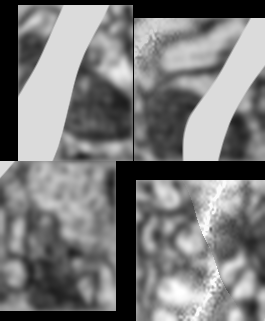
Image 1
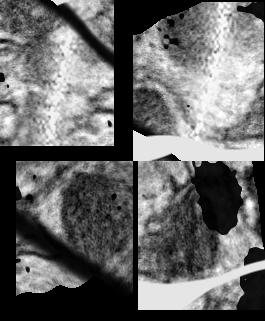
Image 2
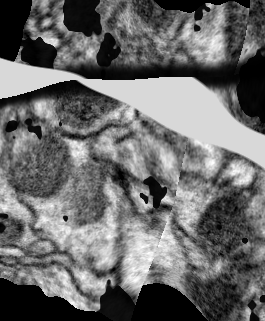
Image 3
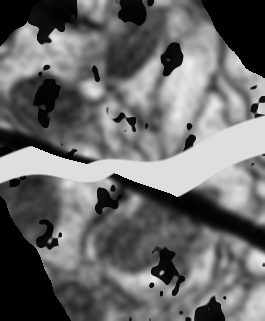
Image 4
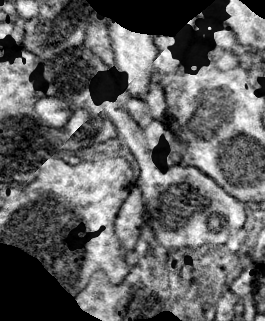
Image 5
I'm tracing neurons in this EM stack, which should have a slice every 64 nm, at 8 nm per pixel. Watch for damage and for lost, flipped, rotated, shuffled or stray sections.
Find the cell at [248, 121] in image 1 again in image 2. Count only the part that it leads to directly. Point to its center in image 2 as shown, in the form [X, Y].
[81, 204]

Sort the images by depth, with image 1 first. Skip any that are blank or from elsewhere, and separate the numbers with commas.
1, 2, 4, 3, 5

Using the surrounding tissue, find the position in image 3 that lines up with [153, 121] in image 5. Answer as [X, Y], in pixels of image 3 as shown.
[136, 176]

